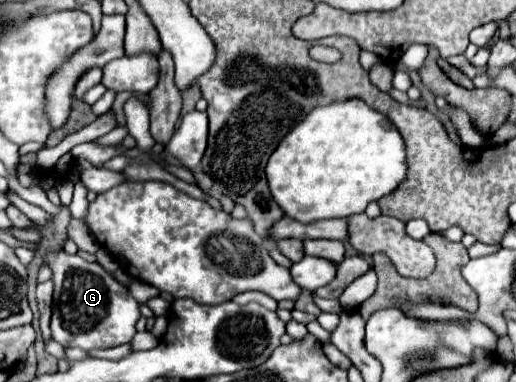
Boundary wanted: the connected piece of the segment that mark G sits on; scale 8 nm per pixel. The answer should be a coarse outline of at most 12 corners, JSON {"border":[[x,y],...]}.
{"border":[[49,253],[51,335],[125,345],[139,303],[99,263]]}

